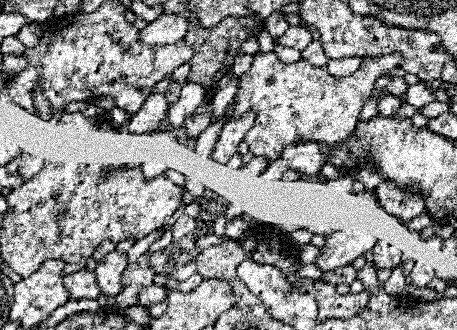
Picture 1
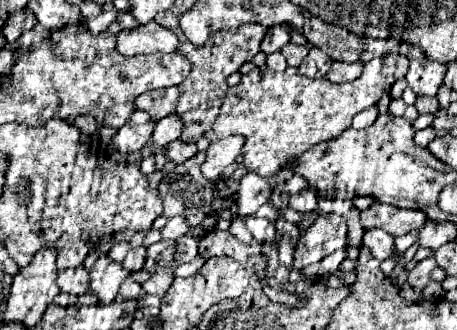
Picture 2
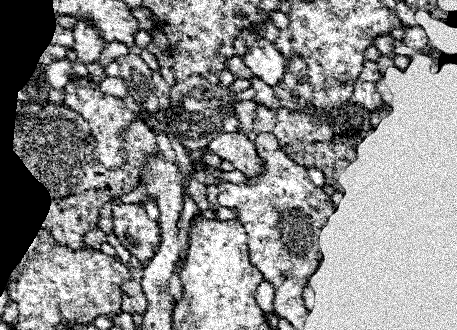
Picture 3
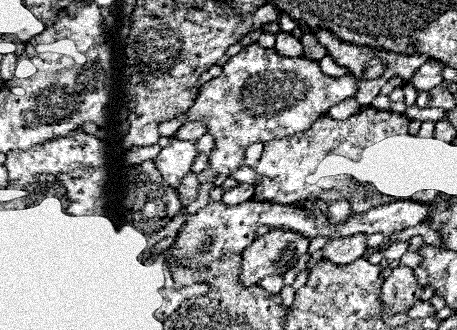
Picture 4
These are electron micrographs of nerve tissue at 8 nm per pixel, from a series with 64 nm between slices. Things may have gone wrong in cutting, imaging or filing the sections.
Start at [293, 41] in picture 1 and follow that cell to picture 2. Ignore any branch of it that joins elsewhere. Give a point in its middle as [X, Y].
[295, 54]

